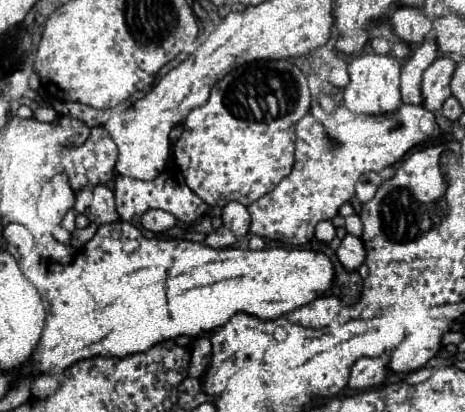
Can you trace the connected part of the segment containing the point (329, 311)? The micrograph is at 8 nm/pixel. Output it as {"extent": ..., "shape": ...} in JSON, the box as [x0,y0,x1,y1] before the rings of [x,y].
{"extent":[286,295,340,327],"shape":[[[324,295],[314,299],[312,303],[288,313],[286,317],[292,323],[298,323],[302,327],[326,327],[332,323],[332,319],[340,311],[340,299],[336,295]]]}

